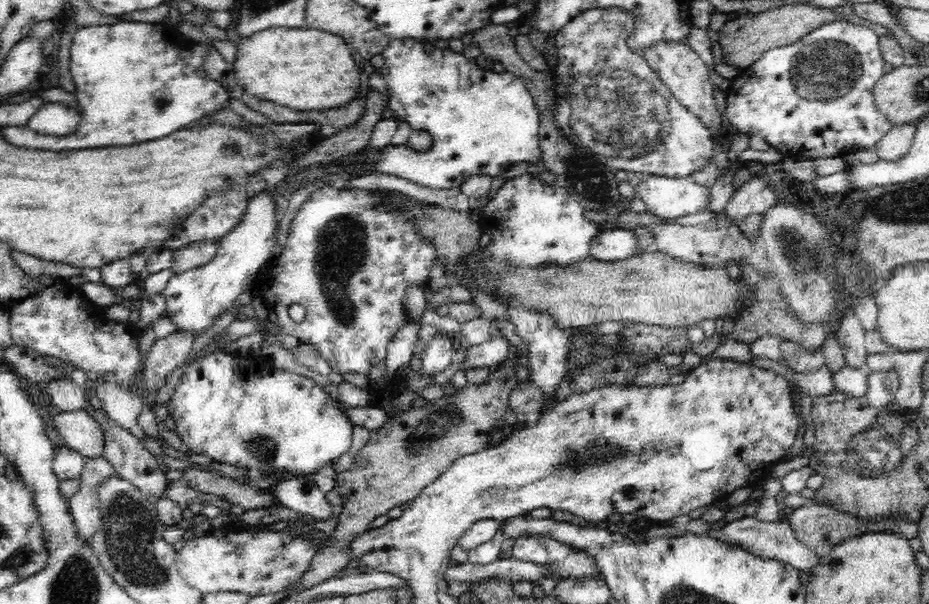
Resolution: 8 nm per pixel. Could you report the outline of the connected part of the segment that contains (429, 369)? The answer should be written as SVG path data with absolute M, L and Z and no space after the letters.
M438 333L436 338L428 343L422 356L422 369L416 375L431 377L442 373L446 368L451 367L452 358L456 346L448 338L444 338L444 333Z

